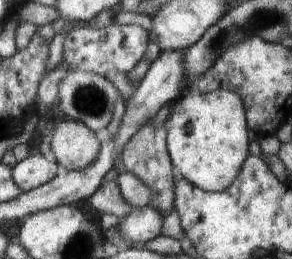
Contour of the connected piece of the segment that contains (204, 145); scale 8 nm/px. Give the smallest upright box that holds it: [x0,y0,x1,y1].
[166,89,248,192]

